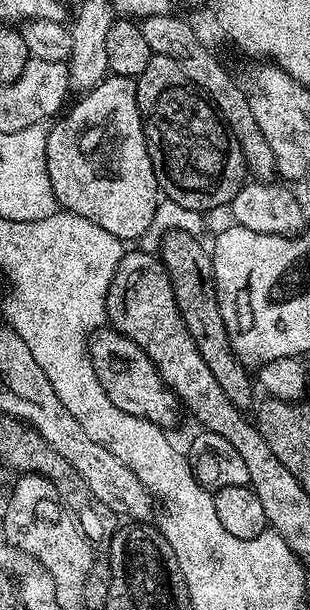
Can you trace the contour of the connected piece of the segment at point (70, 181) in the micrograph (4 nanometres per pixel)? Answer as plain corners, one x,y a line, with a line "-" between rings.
109,76
81,98
84,99
76,103
72,111
70,108
55,123
57,126
53,125
48,132
46,164
54,196
67,213
82,216
98,224
98,228
106,228
110,236
121,240
138,240
150,228
155,210
162,201
162,191
146,144
144,121
136,99
135,81

